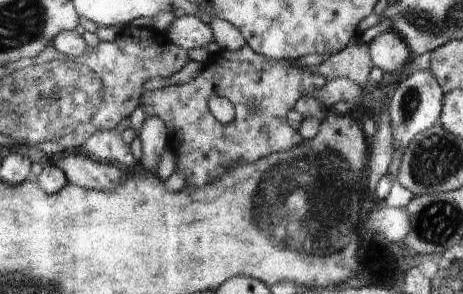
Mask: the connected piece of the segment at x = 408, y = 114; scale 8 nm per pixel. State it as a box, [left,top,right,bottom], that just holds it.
[389,69,446,157]

